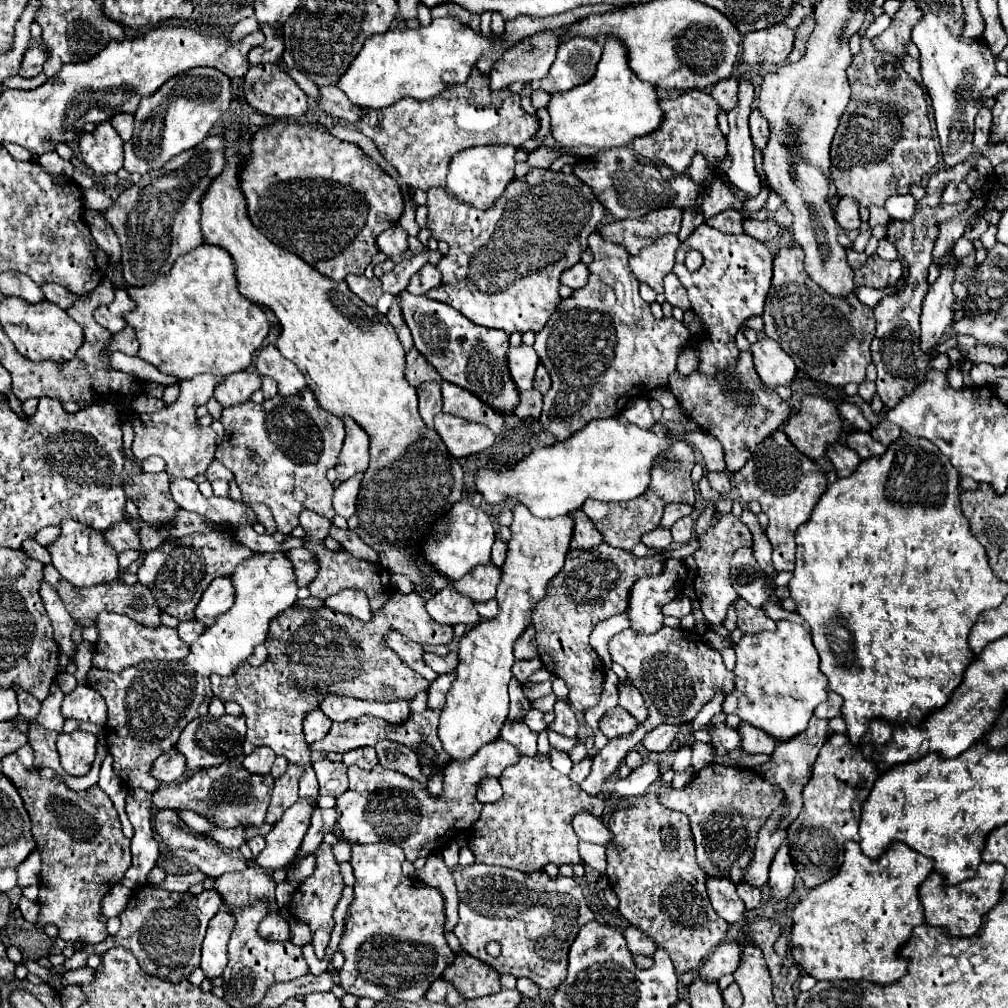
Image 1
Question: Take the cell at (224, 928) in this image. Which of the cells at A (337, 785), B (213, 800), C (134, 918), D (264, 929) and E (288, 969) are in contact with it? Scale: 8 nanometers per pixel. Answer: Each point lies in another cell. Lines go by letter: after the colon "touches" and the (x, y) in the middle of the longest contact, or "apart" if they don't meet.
A: apart
B: apart
C: touches (204, 935)
D: apart
E: touches (229, 939)

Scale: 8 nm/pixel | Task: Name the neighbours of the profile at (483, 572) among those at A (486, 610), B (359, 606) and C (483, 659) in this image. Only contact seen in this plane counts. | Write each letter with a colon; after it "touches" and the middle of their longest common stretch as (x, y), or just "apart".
A: touches (484, 600)
B: apart
C: touches (498, 582)

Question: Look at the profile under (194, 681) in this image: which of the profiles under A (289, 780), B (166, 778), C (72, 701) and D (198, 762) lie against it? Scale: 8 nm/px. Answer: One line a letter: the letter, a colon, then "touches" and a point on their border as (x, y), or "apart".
A: apart
B: touches (153, 761)
C: touches (103, 700)
D: touches (188, 724)

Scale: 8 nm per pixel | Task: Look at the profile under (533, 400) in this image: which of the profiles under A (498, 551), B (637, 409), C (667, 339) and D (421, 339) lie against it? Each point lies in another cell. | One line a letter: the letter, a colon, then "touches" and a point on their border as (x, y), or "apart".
A: apart
B: apart
C: touches (542, 407)
D: touches (516, 403)

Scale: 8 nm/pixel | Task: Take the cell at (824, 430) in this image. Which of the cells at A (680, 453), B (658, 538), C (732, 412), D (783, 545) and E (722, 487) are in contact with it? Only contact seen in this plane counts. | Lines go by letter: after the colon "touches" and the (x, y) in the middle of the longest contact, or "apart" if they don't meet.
A: apart
B: apart
C: touches (786, 420)
D: touches (795, 447)
E: apart

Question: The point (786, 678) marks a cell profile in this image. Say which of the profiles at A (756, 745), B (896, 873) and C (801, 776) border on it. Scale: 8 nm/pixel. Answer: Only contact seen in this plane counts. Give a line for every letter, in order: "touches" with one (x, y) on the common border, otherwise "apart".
A: touches (761, 729)
B: apart
C: touches (798, 734)

